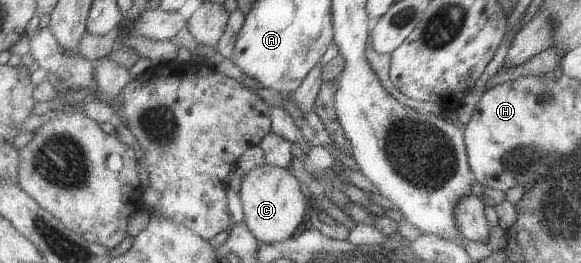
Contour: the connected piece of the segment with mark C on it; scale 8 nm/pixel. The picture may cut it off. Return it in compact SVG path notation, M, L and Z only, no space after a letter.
M263 163L246 172L238 190L243 221L259 243L274 243L289 238L305 216L305 200L299 181L289 169Z

